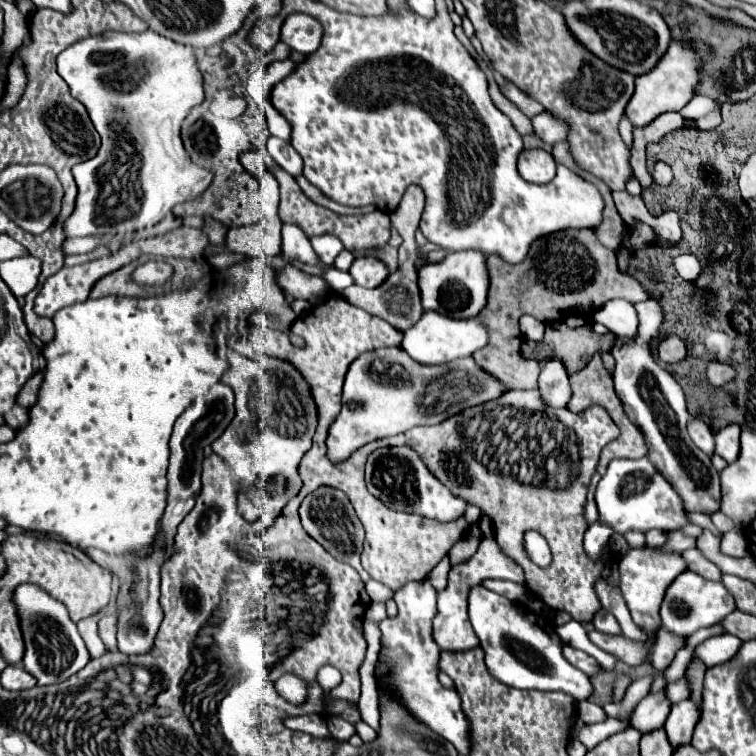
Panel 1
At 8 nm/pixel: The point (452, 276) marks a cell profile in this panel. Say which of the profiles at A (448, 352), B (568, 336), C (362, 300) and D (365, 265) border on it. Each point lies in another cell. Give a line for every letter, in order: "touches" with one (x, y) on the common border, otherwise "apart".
A: touches (450, 316)
B: apart
C: touches (419, 291)
D: apart

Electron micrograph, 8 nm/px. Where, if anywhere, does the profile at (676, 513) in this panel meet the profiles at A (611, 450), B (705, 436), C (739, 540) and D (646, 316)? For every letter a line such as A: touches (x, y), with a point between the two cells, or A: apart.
A: touches (623, 458)
B: apart
C: apart
D: touches (667, 481)

